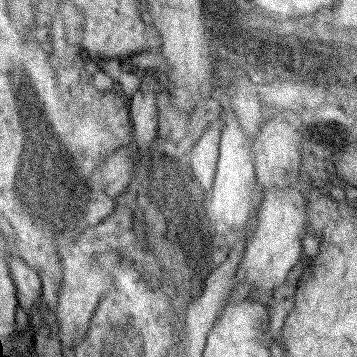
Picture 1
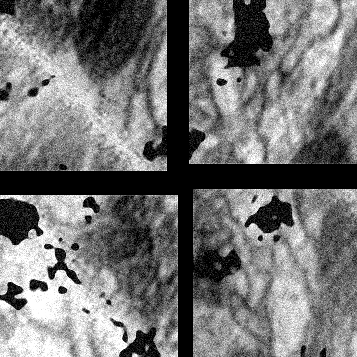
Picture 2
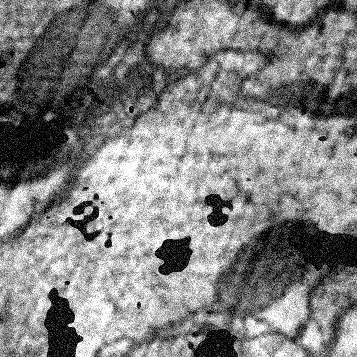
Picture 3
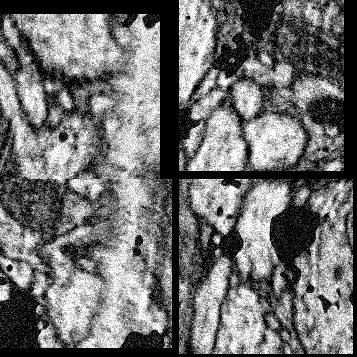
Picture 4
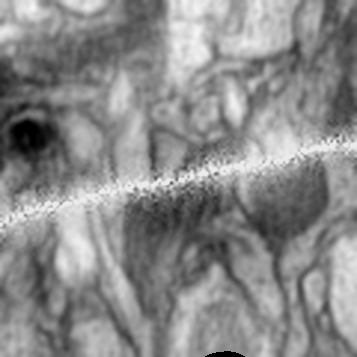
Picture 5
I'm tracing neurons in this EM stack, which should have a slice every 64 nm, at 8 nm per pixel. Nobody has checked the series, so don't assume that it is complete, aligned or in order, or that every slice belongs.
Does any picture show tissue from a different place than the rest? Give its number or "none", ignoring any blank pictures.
3

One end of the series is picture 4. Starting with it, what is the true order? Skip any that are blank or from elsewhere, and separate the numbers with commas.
4, 1, 5, 2

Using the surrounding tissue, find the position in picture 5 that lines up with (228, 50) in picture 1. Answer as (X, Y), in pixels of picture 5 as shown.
(131, 51)

